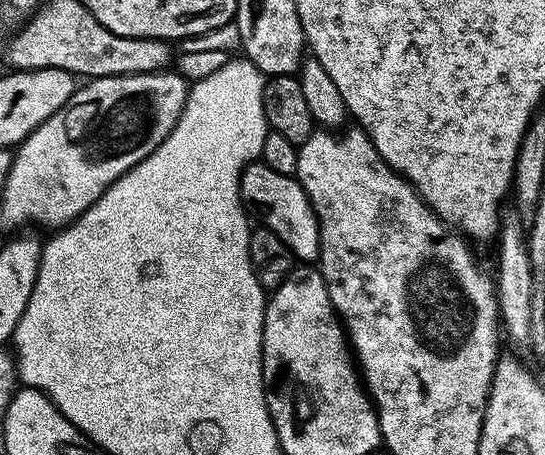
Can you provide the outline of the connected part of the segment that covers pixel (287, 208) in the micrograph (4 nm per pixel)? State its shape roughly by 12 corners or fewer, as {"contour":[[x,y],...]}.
{"contour":[[260,160],[241,171],[241,201],[298,263],[320,259],[321,237],[294,175]]}

